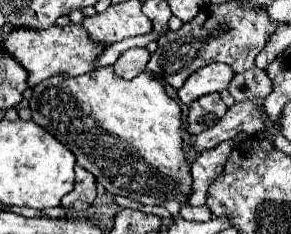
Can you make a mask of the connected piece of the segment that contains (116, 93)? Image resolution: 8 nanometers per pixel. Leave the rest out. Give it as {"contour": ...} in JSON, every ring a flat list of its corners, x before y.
{"contour":[[106,66,74,78,64,74,52,76,34,88,30,110,32,120,68,146,68,150,76,156,76,164,94,174,96,182,110,194,122,194,140,204,164,206,172,216,178,216,180,208,188,204,192,194,192,164,184,150,182,110,176,100,166,94,164,86,156,78,148,76,148,72,142,72,132,80,124,80,114,76,112,68]]}

